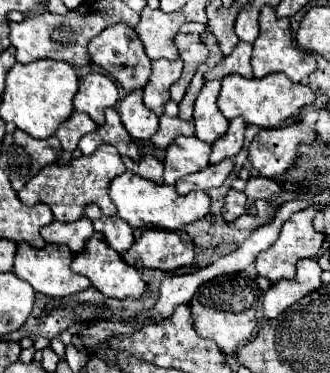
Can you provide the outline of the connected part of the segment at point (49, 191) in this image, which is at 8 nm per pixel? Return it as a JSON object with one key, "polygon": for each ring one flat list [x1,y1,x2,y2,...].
{"polygon":[[103,146,97,148,91,156,79,156,73,158,65,166,51,164,43,168,37,176,33,176,21,190,19,190,19,200,27,206,35,206,39,202,49,204,55,220,59,222,75,222,83,216,87,204,97,204,105,216,115,216,115,204,109,198,109,184,115,176,125,172,125,164,115,152,115,146]]}

